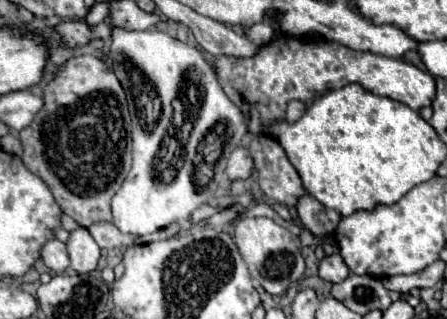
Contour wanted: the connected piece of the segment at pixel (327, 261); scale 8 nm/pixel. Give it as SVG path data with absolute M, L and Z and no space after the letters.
M339 254L325 256L321 260L321 264L319 264L319 278L327 280L327 282L341 282L341 280L345 280L345 276L349 276L349 268L341 260Z

